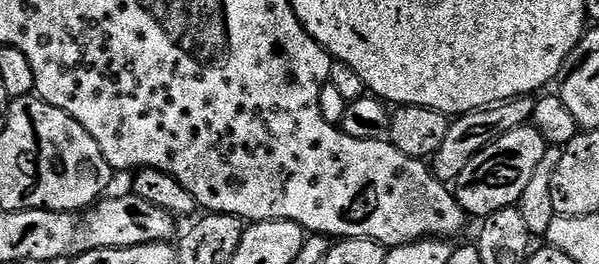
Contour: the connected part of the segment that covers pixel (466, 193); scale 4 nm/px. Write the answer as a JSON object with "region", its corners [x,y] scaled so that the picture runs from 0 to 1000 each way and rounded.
{"region":[[[886,470],[863,481],[816,542],[773,636],[756,712],[758,742],[778,814],[808,826],[868,769],[915,557],[903,500]]]}

